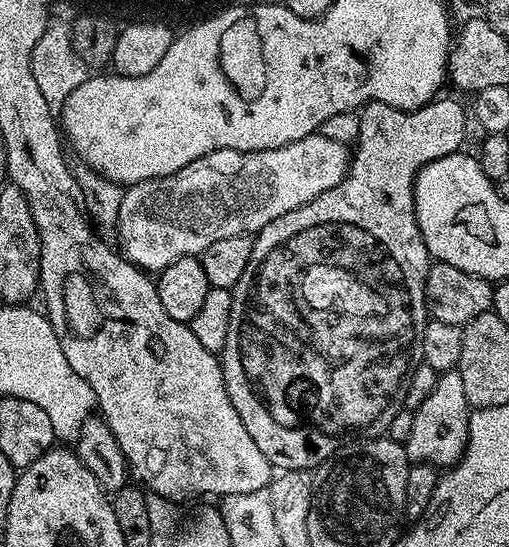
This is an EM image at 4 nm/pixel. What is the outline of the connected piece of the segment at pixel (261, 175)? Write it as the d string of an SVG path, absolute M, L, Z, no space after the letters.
M313 134L274 150L245 152L233 160L228 172L219 172L202 159L174 174L127 185L114 227L124 259L149 274L159 274L178 258L199 257L218 238L258 233L274 218L338 186L348 172L350 152L343 143Z

